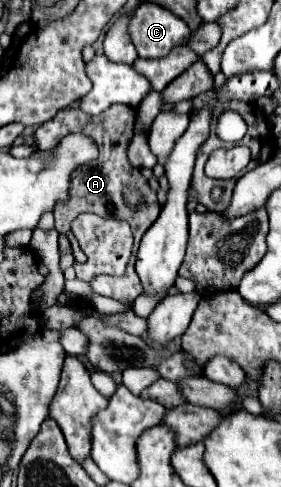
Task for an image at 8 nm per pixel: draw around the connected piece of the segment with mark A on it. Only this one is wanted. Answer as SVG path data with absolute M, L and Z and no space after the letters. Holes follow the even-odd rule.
M114 104L112 108L104 110L100 116L88 116L84 114L80 108L64 108L60 110L52 120L44 122L36 132L34 132L34 146L42 152L46 150L52 150L56 144L60 144L60 140L68 134L84 134L88 138L92 138L98 146L98 158L92 162L92 164L84 164L80 168L76 168L76 174L72 174L72 180L70 180L70 192L68 192L68 198L58 202L56 208L54 208L54 218L56 218L56 230L60 234L66 232L66 236L70 238L70 244L72 244L72 252L74 252L74 258L76 262L83 263L87 260L85 254L82 254L80 246L78 246L78 240L76 236L72 236L72 230L70 230L70 224L72 220L82 214L82 212L94 212L98 216L112 216L112 218L122 218L130 224L132 232L134 232L134 254L138 250L138 244L140 244L140 238L144 236L144 232L152 226L152 222L158 218L160 214L160 204L158 204L158 198L156 198L156 192L150 188L150 184L146 182L146 178L140 174L138 168L130 168L128 164L128 158L126 158L126 142L130 140L130 132L132 132L132 126L134 126L134 110L130 106L124 106L124 104ZM124 186L134 186L138 188L140 192L144 192L144 198L146 198L146 204L142 204L136 212L132 212L126 204L124 204L124 198L122 198L122 188Z

